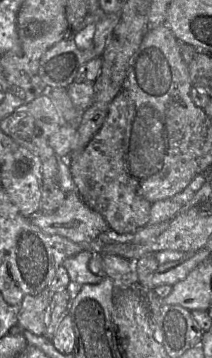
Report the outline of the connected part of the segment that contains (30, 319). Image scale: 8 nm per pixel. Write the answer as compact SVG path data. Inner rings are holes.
M49 292L27 295L16 307L17 329L28 330L35 335L44 335L46 309L49 306Z

